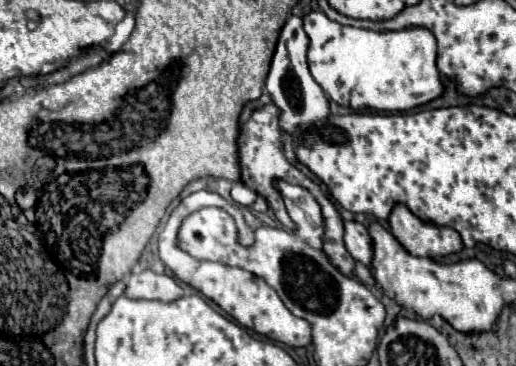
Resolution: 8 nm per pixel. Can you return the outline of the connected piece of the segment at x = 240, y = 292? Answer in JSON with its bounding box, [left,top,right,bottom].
[158,190,312,348]

